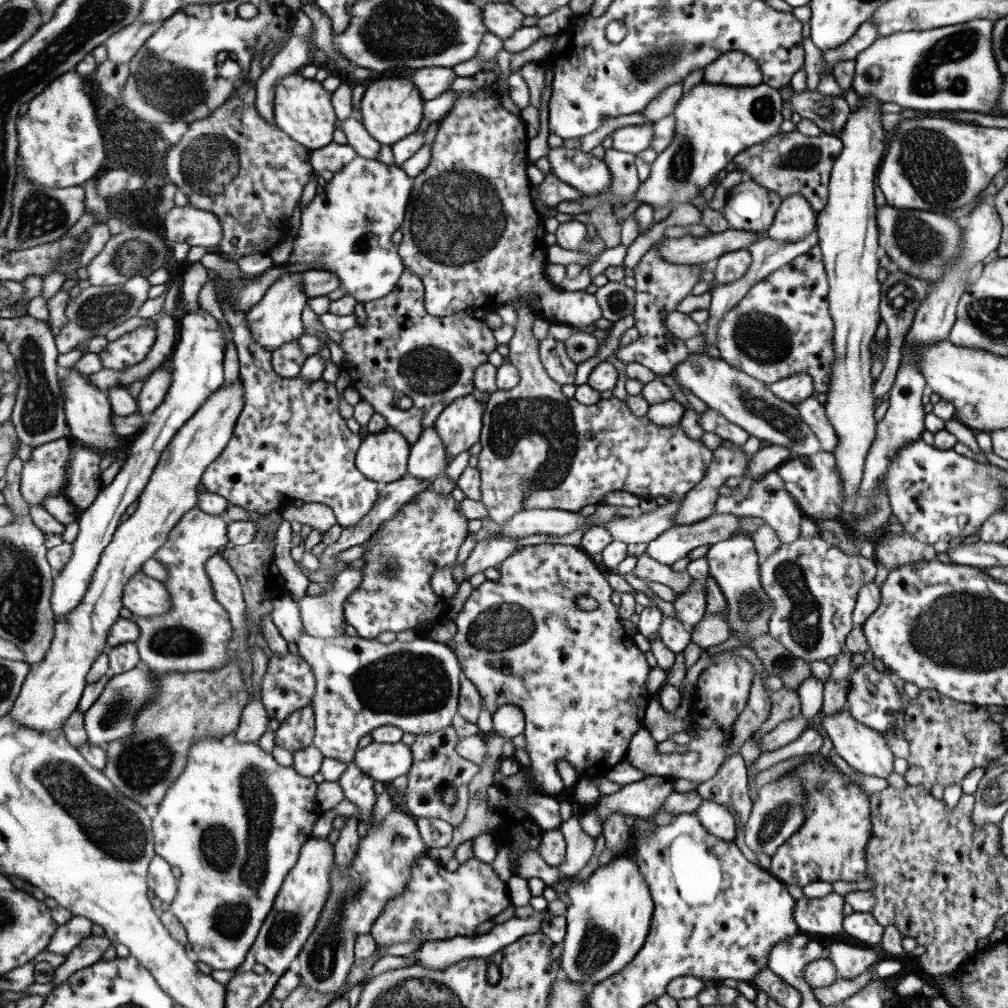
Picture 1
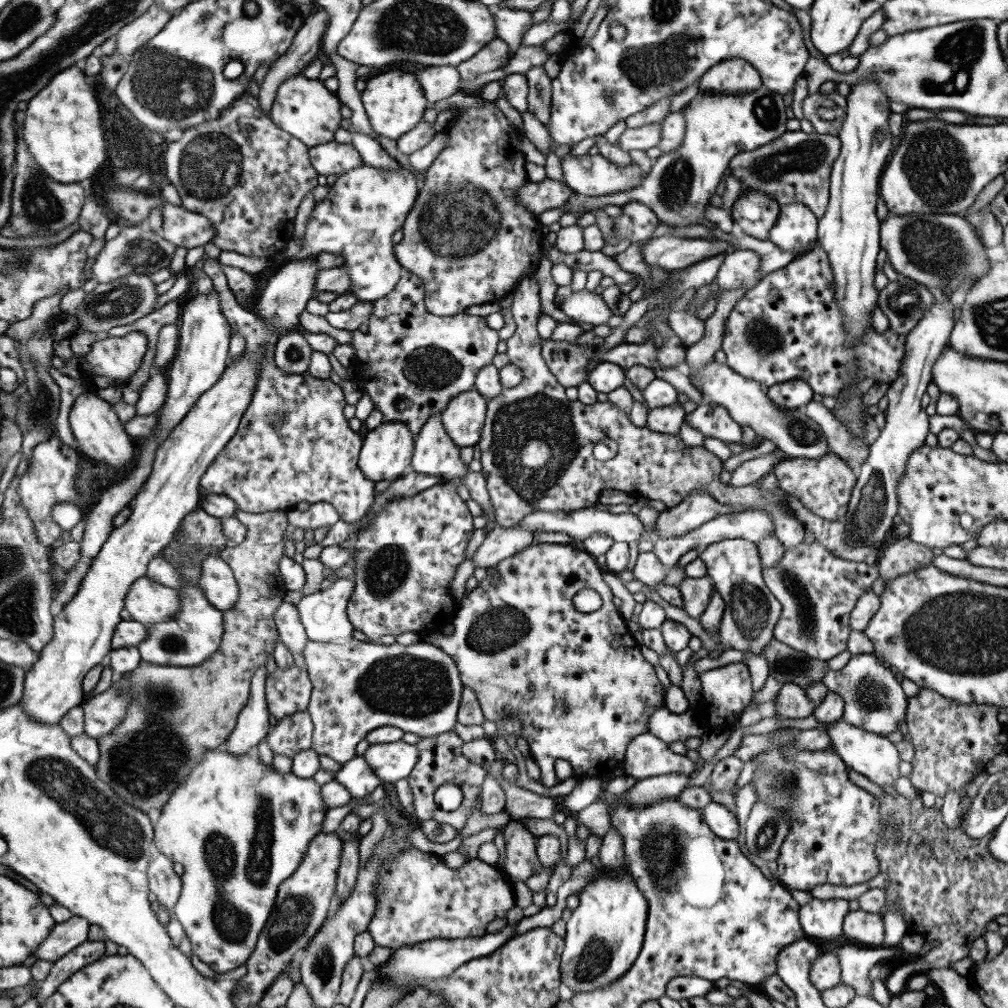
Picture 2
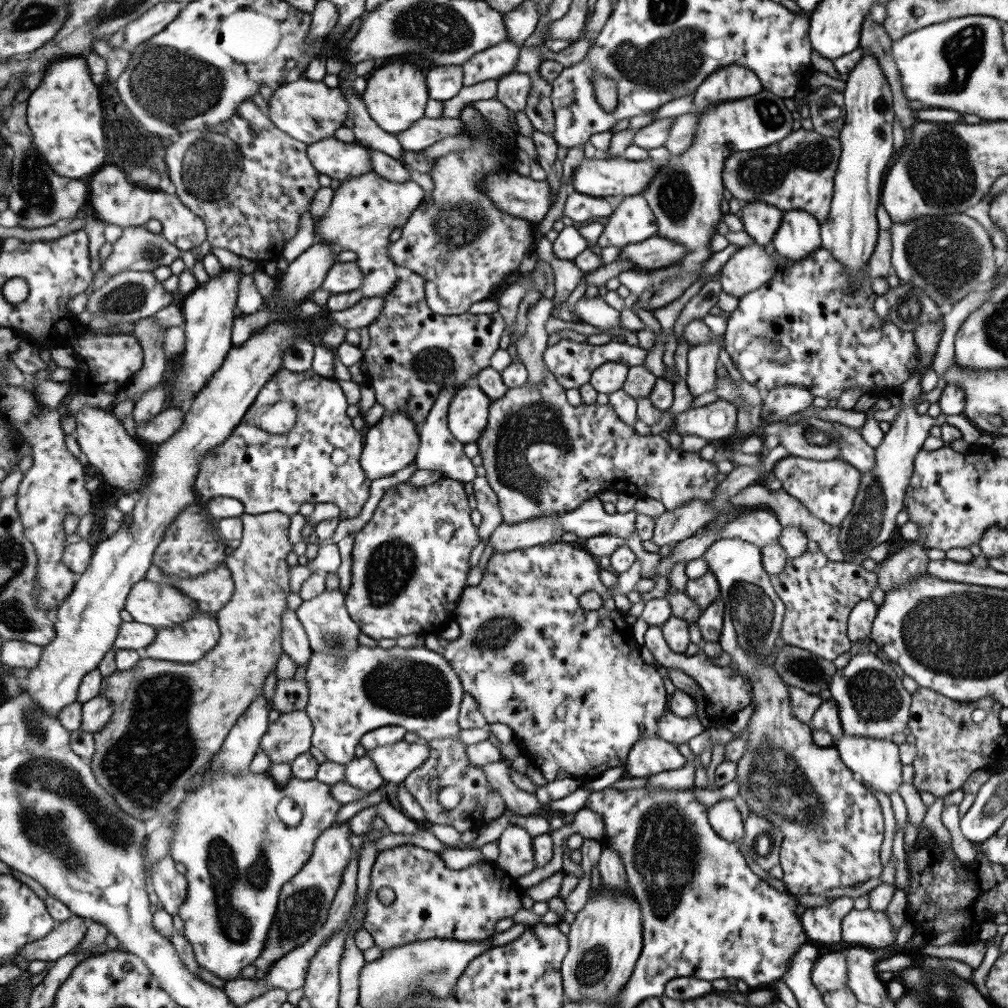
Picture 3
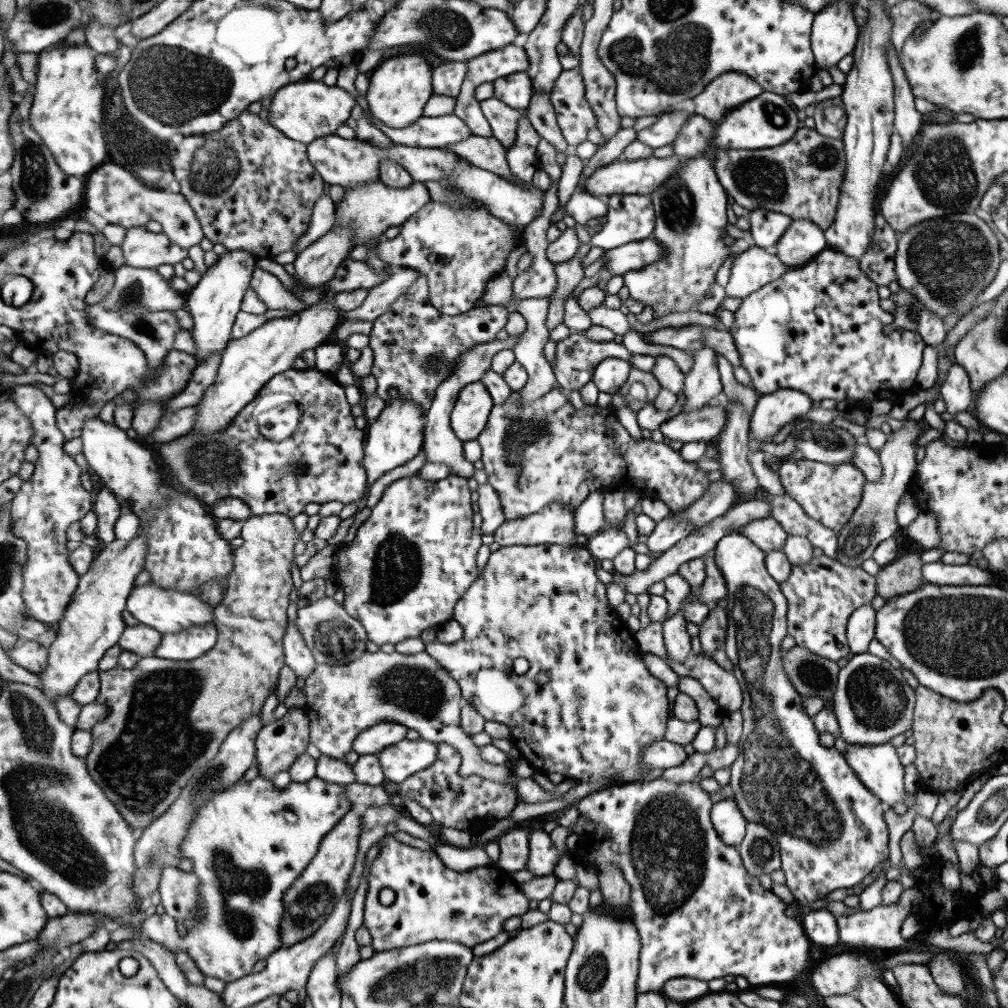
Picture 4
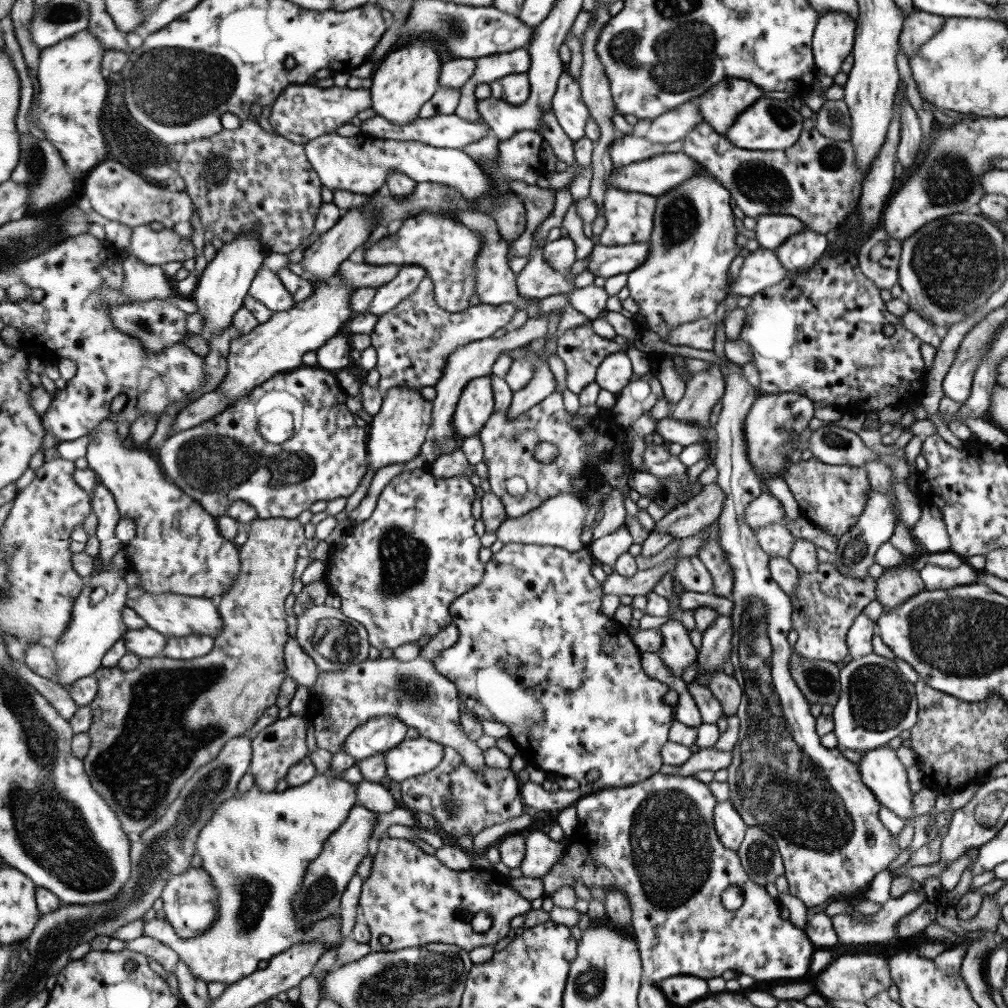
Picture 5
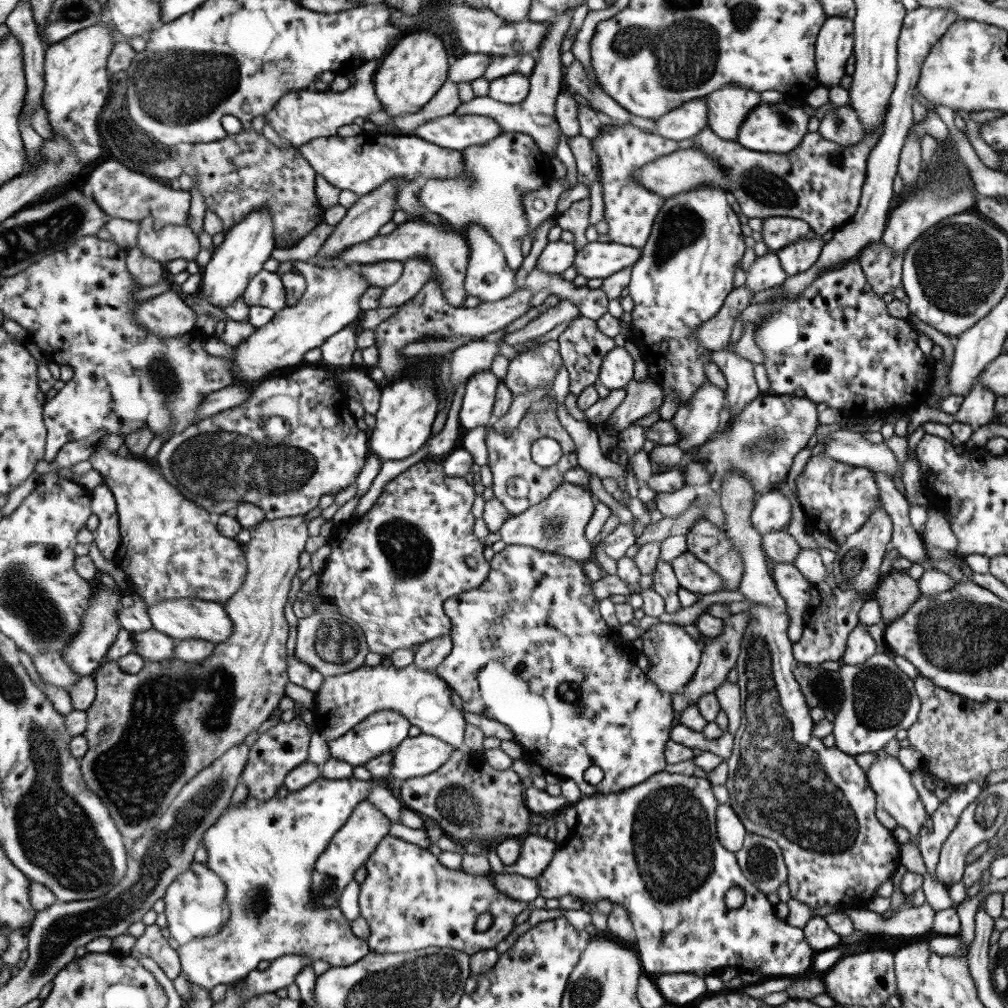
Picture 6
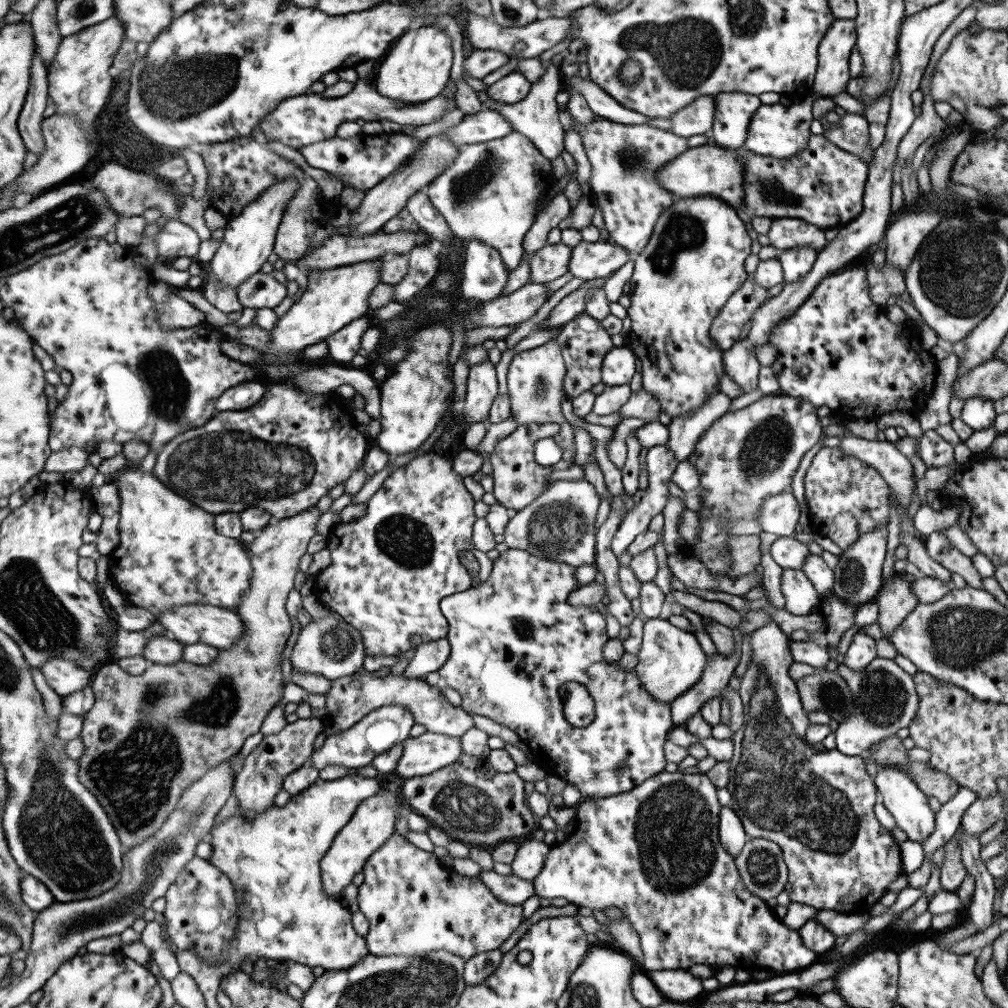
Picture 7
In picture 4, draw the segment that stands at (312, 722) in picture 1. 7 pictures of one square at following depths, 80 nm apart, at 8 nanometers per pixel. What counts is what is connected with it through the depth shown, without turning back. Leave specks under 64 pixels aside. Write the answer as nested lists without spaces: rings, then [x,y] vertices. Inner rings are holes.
[[[303,708],[289,710],[280,719],[272,719],[262,728],[257,744],[259,774],[263,778],[273,779],[276,774],[289,770],[297,759],[308,752],[310,743],[310,720]]]

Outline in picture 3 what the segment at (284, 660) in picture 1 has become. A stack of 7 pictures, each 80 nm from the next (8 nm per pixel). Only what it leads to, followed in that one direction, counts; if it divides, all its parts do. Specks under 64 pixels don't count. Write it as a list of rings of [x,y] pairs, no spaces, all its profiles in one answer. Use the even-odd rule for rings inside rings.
[[[279,679],[275,688],[275,694],[271,708],[282,713],[292,713],[303,710],[309,704],[310,690],[306,679],[301,681],[291,679]]]

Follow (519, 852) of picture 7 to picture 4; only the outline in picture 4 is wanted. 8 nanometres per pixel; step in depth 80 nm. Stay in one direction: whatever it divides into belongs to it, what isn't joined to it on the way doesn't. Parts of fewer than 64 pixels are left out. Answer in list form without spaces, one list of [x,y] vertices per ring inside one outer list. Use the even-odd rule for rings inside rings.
[[[530,830],[528,833],[528,857],[525,870],[535,877],[545,876],[553,872],[558,861],[558,848],[548,834],[542,830]]]

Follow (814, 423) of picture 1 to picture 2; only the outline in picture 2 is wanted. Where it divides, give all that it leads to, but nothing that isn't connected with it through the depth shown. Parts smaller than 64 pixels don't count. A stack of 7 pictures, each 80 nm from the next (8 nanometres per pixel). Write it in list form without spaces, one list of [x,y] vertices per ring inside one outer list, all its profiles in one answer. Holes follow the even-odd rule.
[[[810,400],[805,414],[813,419],[825,435],[827,452],[843,460],[846,465],[857,468],[867,459],[869,446],[847,430],[820,401]]]

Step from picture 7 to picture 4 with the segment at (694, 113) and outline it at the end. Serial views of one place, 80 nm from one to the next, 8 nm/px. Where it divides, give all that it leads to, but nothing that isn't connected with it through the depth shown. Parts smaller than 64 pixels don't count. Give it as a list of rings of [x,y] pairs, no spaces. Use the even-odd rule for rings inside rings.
[[[673,109],[659,116],[657,121],[648,128],[637,132],[635,139],[651,148],[672,144],[683,121],[687,121],[688,114],[689,112],[685,112],[685,110]]]

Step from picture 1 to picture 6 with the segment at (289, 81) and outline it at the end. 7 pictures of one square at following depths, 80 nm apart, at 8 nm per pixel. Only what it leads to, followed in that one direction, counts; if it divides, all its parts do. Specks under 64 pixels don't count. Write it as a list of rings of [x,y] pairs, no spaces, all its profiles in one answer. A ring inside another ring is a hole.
[[[370,60],[353,70],[354,84],[339,93],[309,88],[294,90],[286,94],[278,102],[278,106],[265,116],[266,124],[272,127],[286,144],[297,147],[306,145],[317,138],[337,136],[339,130],[343,126],[353,124],[355,118],[367,120],[367,116],[383,111],[383,103],[378,97],[374,83],[377,67],[378,62]]]

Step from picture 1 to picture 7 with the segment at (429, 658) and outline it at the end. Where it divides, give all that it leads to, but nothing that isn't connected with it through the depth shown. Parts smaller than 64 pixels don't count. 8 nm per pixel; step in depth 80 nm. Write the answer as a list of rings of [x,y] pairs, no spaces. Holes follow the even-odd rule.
[[[358,671],[351,676],[333,680],[326,698],[327,715],[321,717],[328,726],[333,726],[332,734],[341,734],[355,726],[369,713],[384,706],[405,705],[416,718],[416,722],[426,728],[426,732],[443,734],[449,738],[460,738],[473,727],[473,717],[462,708],[452,706],[441,695],[442,685],[427,683],[425,677],[405,678],[404,673],[395,676],[385,673],[383,677],[373,675],[374,672]]]

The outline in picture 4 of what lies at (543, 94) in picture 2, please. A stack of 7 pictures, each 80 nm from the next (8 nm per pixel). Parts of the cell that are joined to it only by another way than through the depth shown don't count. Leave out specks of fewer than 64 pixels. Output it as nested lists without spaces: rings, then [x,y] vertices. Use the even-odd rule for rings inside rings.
[[[532,91],[529,105],[525,110],[525,117],[540,138],[549,142],[557,152],[567,155],[572,150],[564,141],[563,135],[557,127],[555,112],[550,104],[548,92]]]

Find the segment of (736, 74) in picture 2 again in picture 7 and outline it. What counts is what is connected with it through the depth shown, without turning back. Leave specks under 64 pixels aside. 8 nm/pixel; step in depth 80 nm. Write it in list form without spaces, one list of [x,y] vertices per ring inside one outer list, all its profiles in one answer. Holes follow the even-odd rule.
[[[721,92],[714,96],[710,124],[712,142],[726,148],[742,146],[751,116],[762,104],[757,96],[741,92]]]

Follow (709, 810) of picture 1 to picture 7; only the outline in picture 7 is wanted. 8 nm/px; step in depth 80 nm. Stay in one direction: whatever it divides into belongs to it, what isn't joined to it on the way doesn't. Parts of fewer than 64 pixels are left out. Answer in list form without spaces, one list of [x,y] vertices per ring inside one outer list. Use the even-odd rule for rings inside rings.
[[[727,805],[722,806],[718,814],[718,841],[721,848],[735,858],[742,851],[746,839],[738,815]]]

